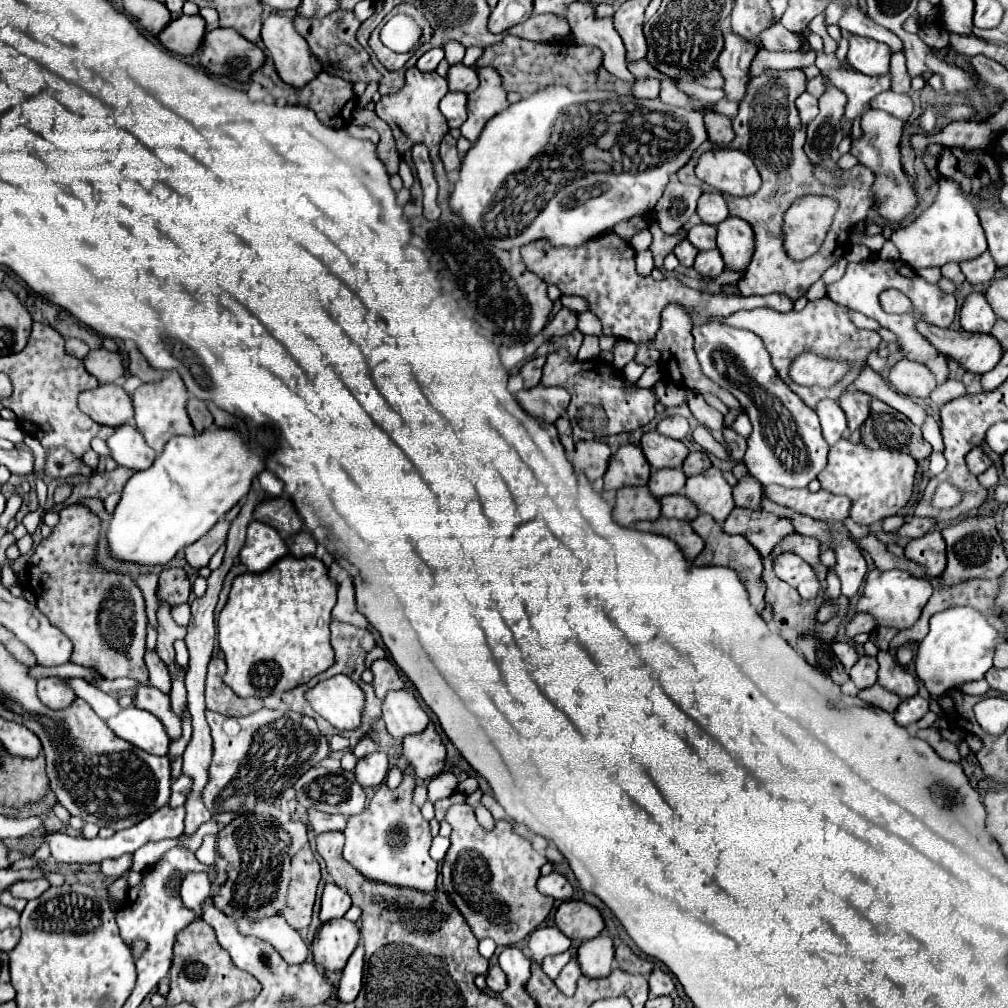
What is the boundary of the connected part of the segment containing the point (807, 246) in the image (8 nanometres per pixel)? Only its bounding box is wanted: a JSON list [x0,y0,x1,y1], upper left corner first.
[785,197,837,259]

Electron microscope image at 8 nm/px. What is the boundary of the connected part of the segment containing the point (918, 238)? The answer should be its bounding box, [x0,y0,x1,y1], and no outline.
[891,177,987,269]

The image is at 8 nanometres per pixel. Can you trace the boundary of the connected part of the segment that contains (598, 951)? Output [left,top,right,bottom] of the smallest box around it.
[577,937,613,979]

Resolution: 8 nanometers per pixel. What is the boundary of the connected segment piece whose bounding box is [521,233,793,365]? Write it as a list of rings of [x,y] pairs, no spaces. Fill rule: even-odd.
[[[607,233],[597,239],[591,239],[579,247],[551,247],[551,243],[539,239],[535,243],[527,243],[521,247],[521,257],[529,271],[539,275],[547,285],[557,285],[563,295],[583,297],[601,325],[603,335],[613,335],[619,339],[633,341],[637,345],[635,361],[643,365],[655,365],[659,353],[649,349],[649,341],[655,339],[659,331],[659,315],[665,305],[681,303],[695,311],[693,323],[709,321],[711,317],[727,317],[741,309],[757,309],[769,307],[775,311],[791,311],[793,303],[785,295],[771,293],[763,297],[743,297],[743,295],[725,295],[725,293],[701,293],[695,291],[675,277],[665,277],[663,281],[655,281],[651,277],[643,277],[635,269],[635,251],[623,241],[617,233]]]

